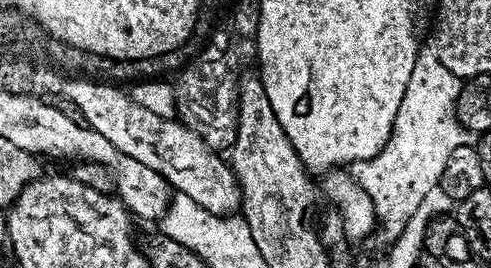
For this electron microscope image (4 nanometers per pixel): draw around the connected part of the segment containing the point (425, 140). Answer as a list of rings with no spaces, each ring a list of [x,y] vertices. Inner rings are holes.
[[[433,50],[420,51],[385,146],[373,158],[350,165],[351,175],[359,181],[361,190],[369,194],[369,202],[373,202],[378,235],[383,235],[387,242],[398,238],[425,194],[439,185],[449,154],[457,146],[472,143],[472,133],[461,126],[455,113],[460,83],[460,77],[454,76]]]

